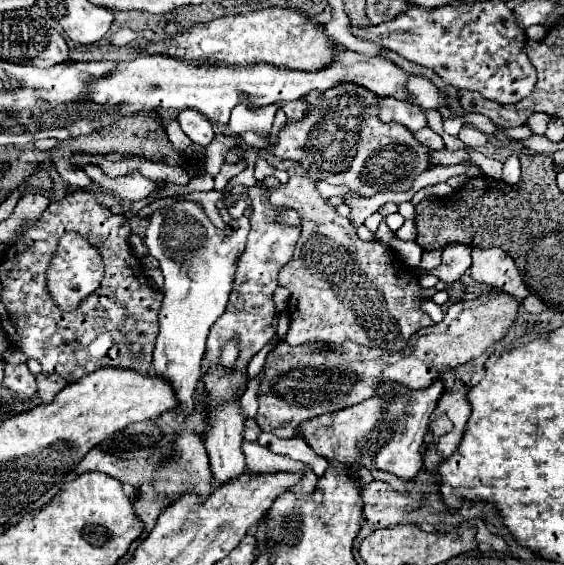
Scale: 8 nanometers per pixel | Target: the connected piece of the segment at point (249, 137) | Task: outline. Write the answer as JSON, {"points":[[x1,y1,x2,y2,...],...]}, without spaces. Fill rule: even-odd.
{"points":[[245,132,240,135,240,138,245,143,245,148,267,148,267,140,261,140,261,136,257,136,255,132]]}

